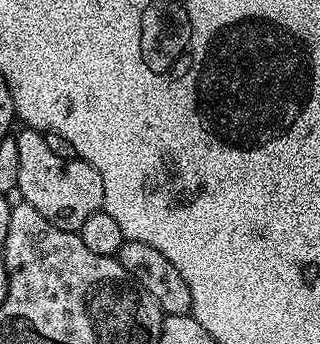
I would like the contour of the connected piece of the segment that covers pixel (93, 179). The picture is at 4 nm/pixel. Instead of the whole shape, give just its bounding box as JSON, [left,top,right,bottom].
[16,129,105,231]

